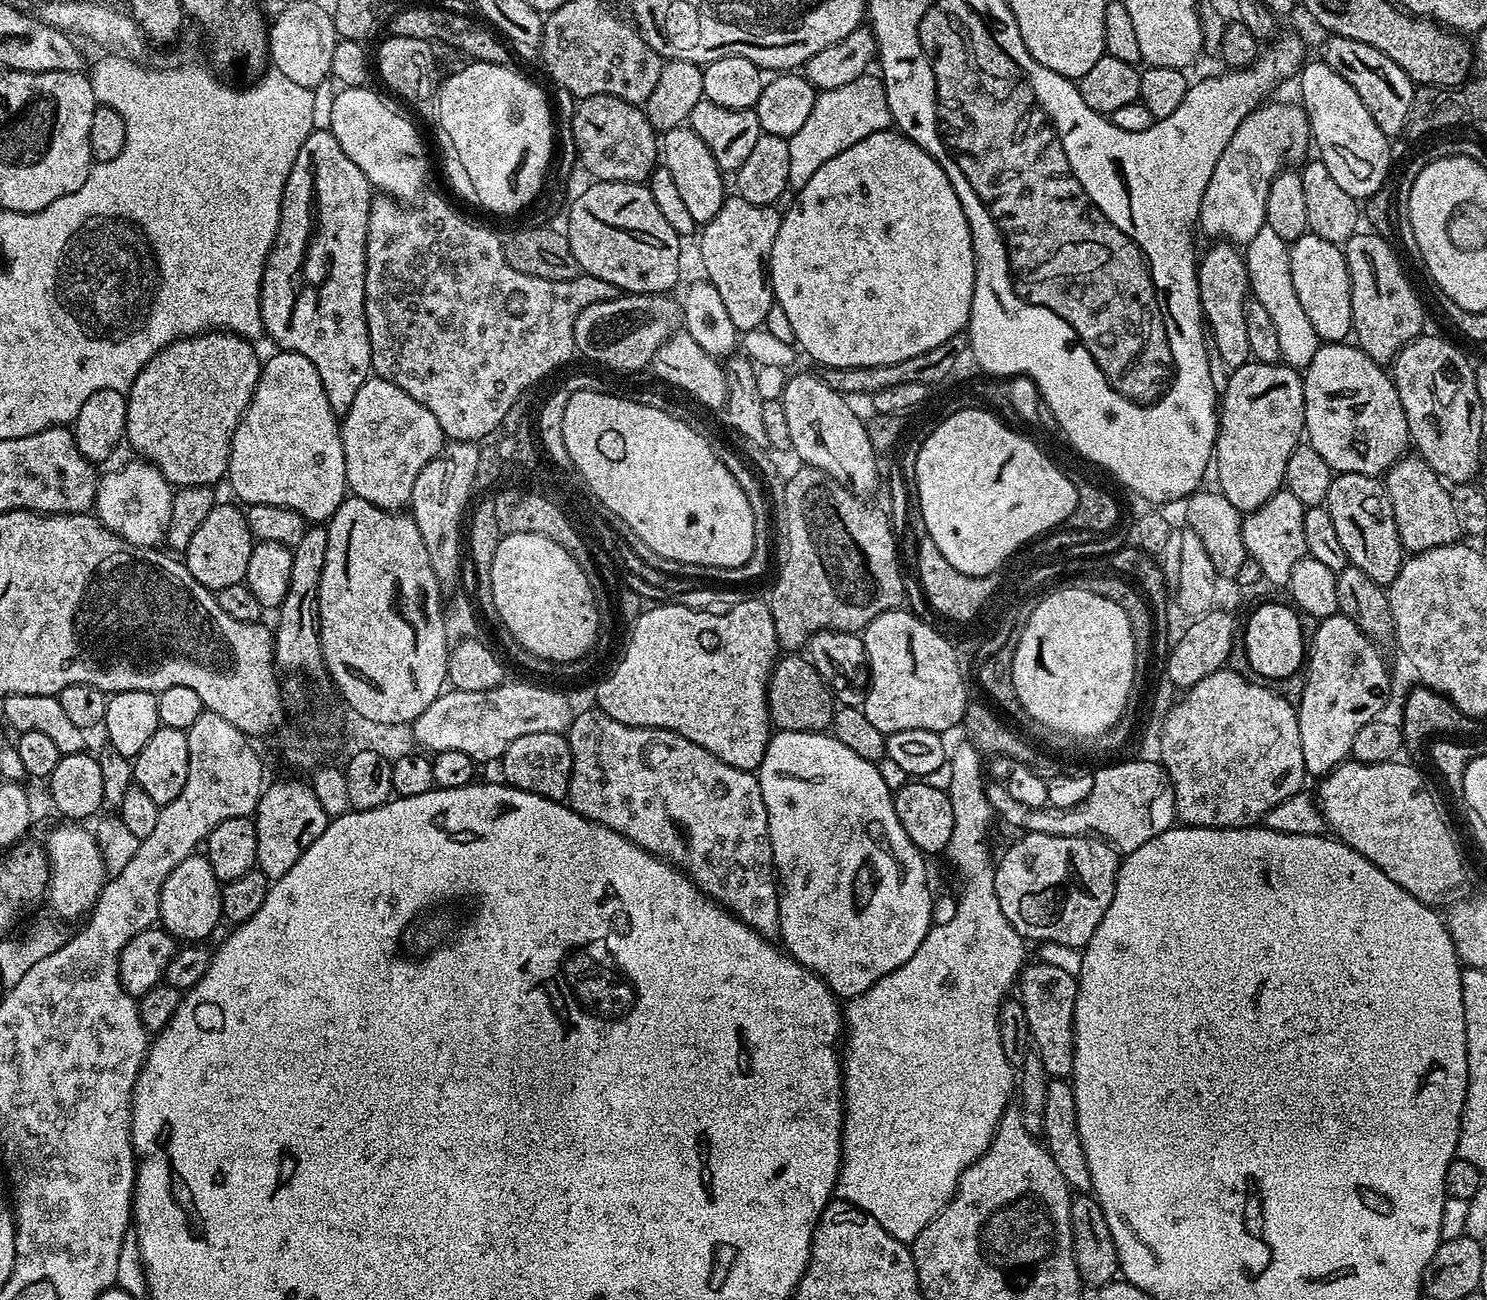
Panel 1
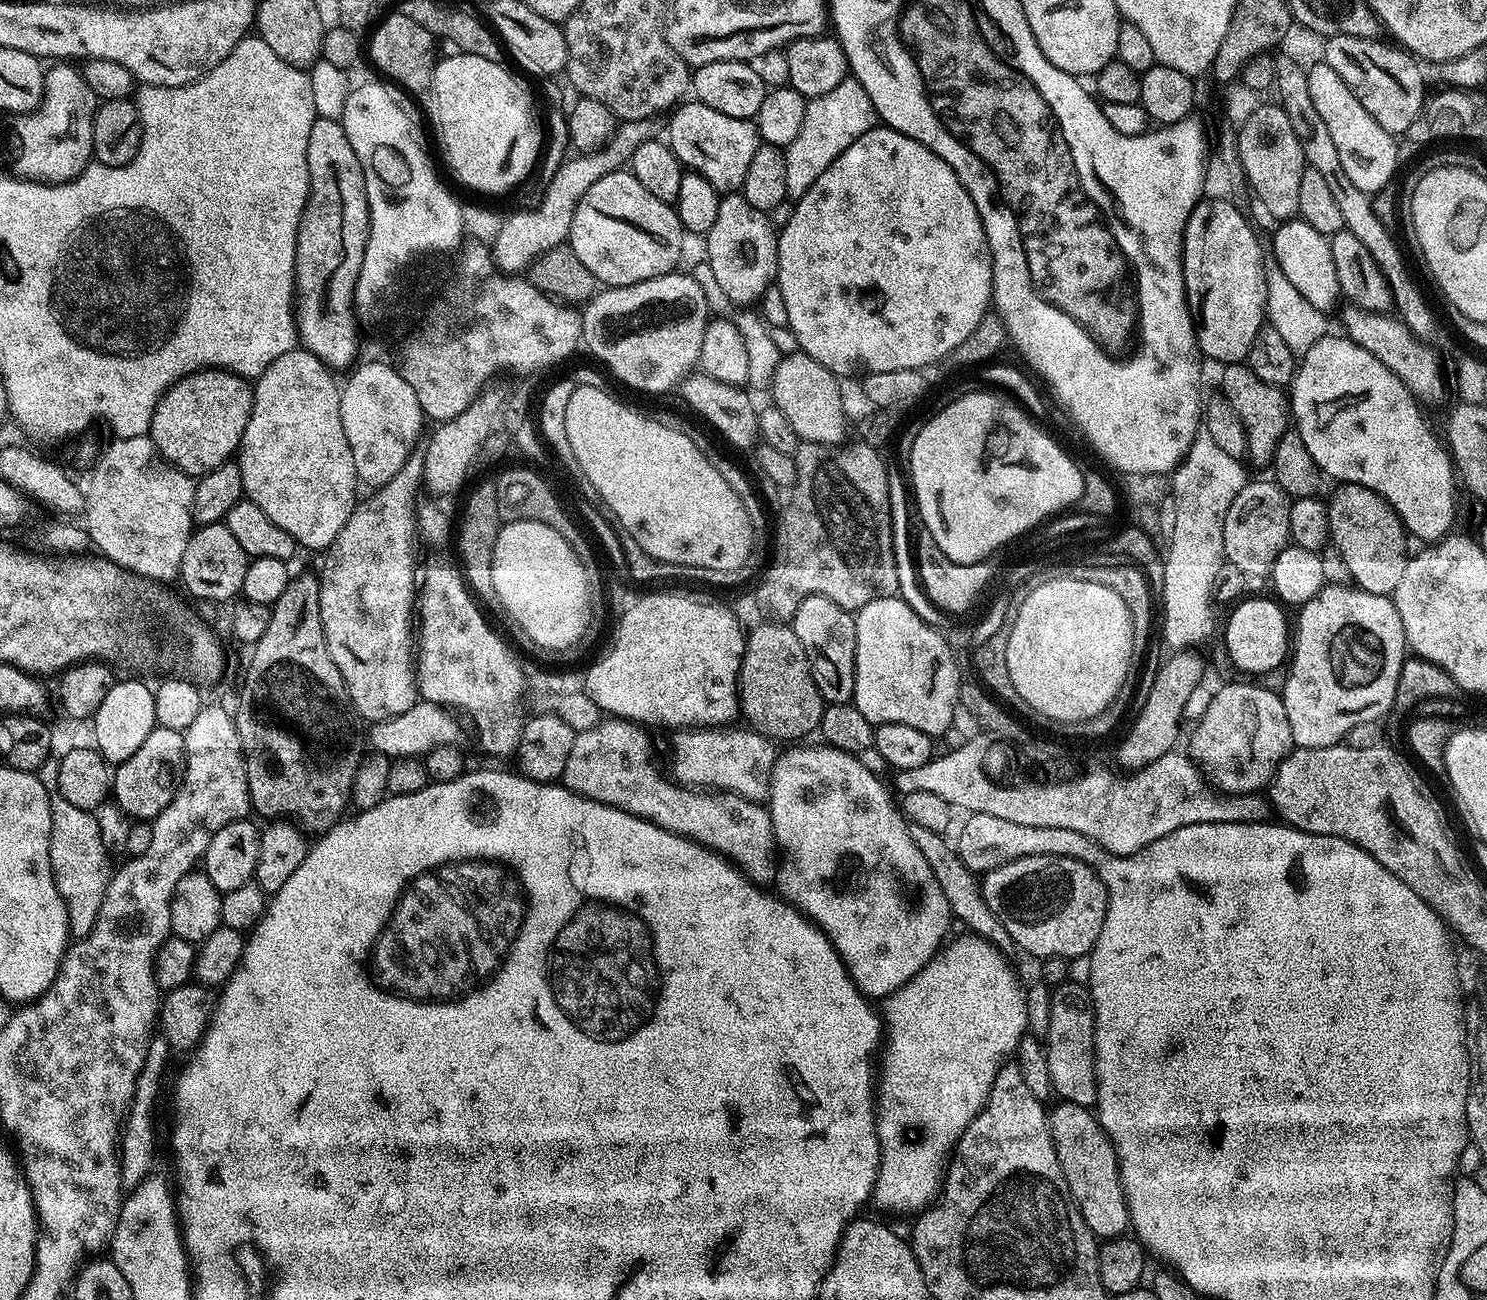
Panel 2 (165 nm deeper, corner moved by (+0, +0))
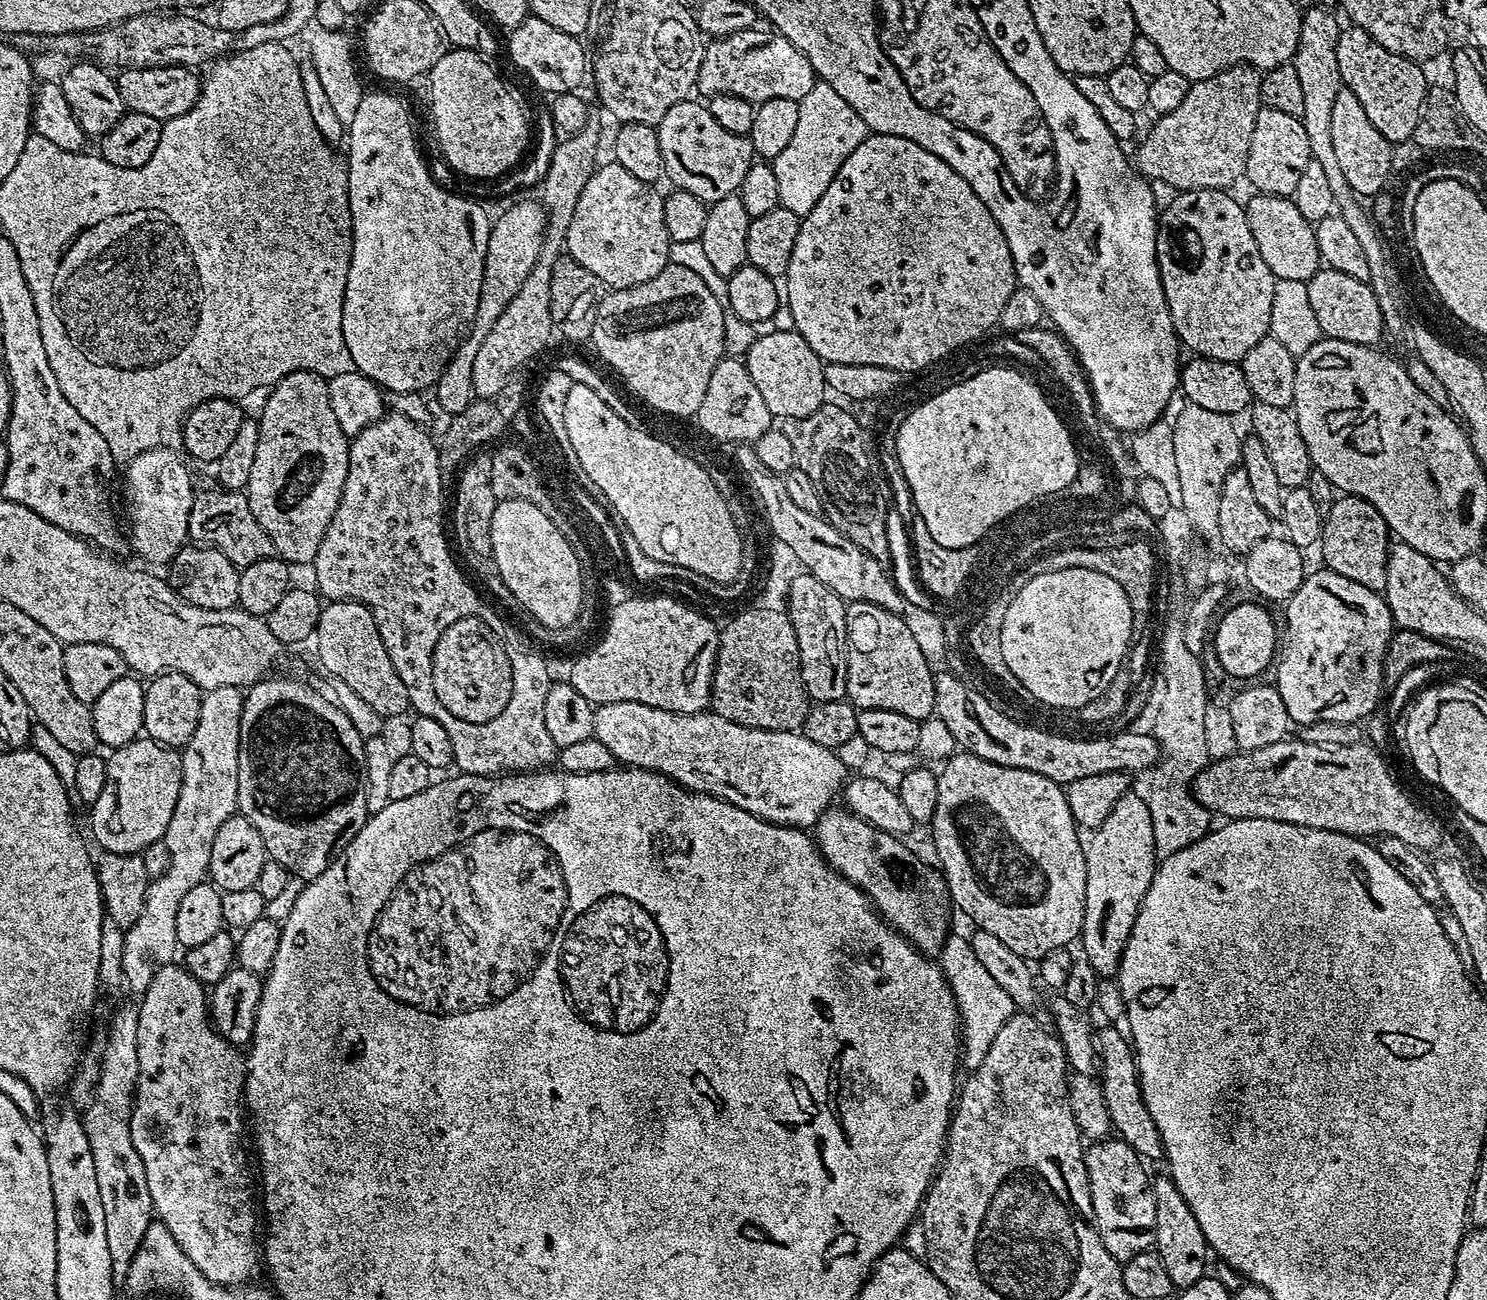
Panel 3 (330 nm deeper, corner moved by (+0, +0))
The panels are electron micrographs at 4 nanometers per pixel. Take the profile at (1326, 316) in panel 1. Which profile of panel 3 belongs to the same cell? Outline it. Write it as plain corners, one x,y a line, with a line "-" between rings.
1263,194
1253,195
1252,201
1247,201
1248,225
1250,234
1254,234
1254,242
1258,242
1258,254
1266,261
1266,266
1276,276
1277,280
1294,278
1295,280
1307,281
1322,266
1318,242
1316,241
1316,229
1308,223
1302,214
1298,214
1298,206
1292,204
1287,196
1266,196

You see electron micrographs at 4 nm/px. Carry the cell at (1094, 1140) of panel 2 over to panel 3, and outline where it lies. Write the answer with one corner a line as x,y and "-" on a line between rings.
1106,1138
1101,1141
1093,1141
1085,1149
1084,1165
1087,1168
1086,1187
1090,1192
1092,1208
1090,1222
1098,1234
1102,1246
1105,1246
1111,1256
1121,1264
1134,1258
1135,1254
1149,1251
1156,1242
1156,1207
1154,1206
1150,1174
1147,1174
1144,1168
1146,1166
1143,1159
1124,1140

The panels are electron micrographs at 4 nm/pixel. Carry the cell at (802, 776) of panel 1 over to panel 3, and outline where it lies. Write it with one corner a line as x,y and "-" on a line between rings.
844,806
829,807
814,825
814,839
828,867
860,889
873,908
918,952
939,953
950,935
950,897
944,877
923,864
899,836
884,833

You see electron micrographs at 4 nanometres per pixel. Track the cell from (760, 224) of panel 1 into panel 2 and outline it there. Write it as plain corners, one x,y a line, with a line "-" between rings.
743,194
725,195
720,201
714,226
710,226
706,239
707,262
711,270
714,270
715,280
722,287
723,293
733,305
755,305
765,289
775,281
778,270
778,232
769,213
754,210
754,206
746,202

